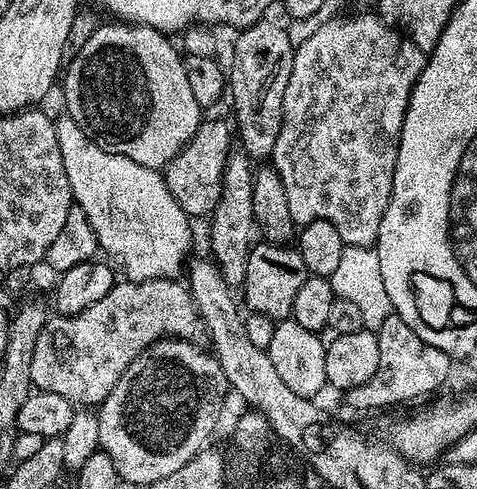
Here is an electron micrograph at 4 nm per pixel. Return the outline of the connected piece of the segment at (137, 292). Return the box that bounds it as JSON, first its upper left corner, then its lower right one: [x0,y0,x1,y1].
[30,280,203,408]

